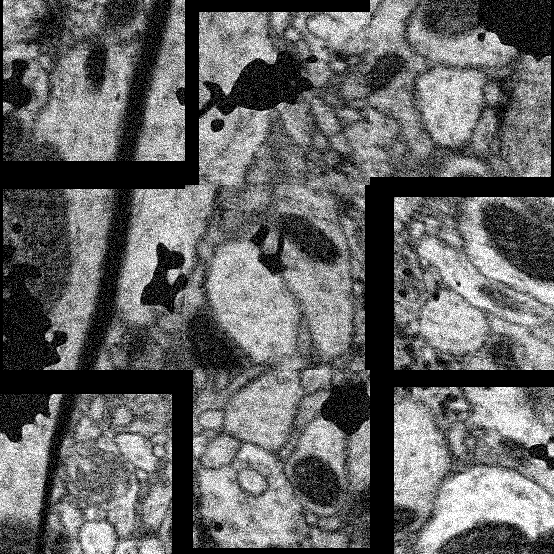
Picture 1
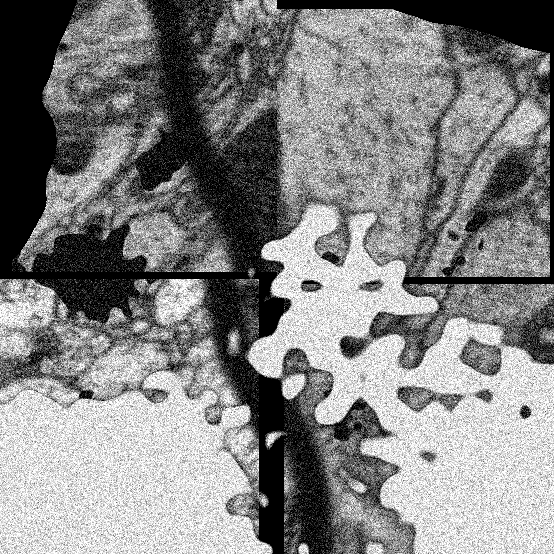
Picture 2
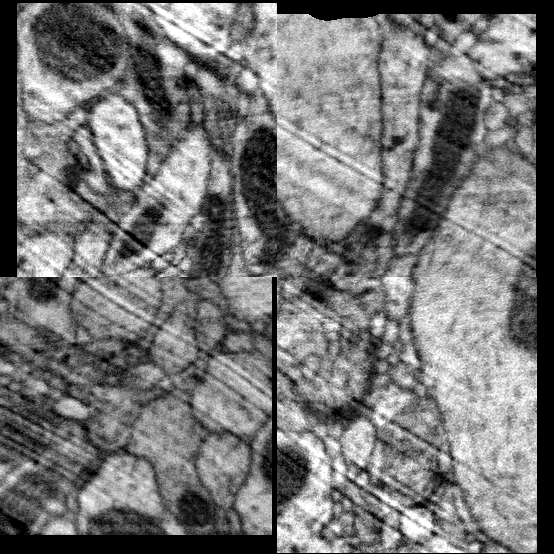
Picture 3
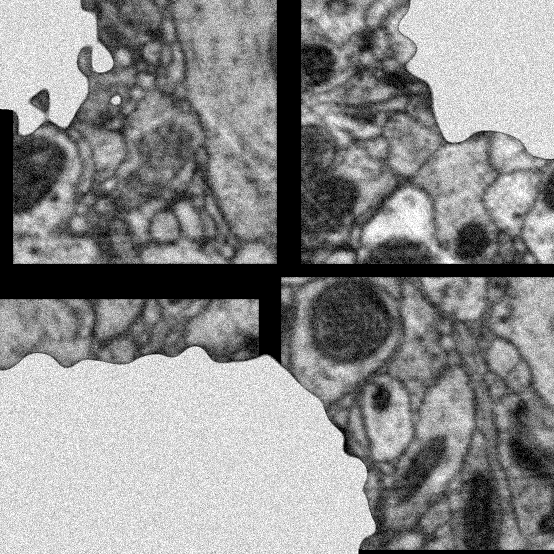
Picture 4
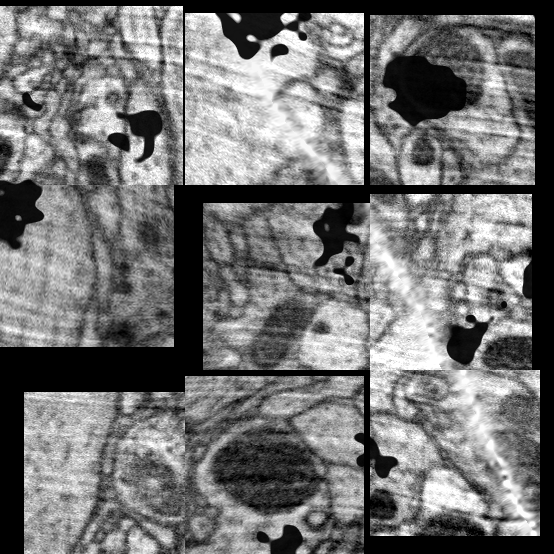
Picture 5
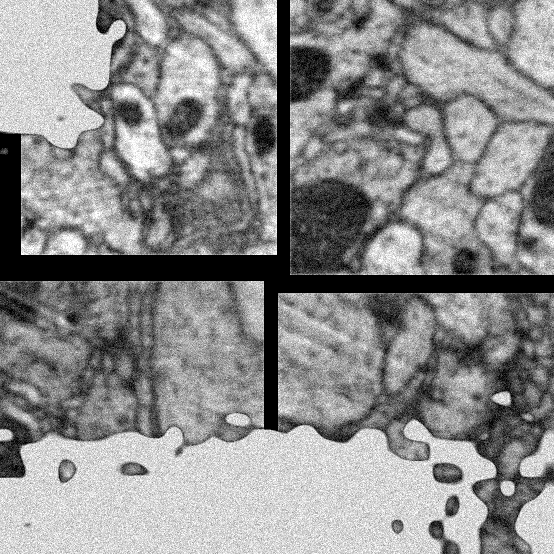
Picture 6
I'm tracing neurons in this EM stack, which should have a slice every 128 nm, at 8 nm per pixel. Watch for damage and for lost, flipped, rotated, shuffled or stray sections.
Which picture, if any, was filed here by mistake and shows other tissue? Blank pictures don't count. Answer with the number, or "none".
none

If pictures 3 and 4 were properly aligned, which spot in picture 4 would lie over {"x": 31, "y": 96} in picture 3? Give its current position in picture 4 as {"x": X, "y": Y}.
{"x": 303, "y": 371}

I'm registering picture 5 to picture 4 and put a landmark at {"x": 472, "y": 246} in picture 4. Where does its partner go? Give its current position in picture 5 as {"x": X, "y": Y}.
{"x": 382, "y": 507}

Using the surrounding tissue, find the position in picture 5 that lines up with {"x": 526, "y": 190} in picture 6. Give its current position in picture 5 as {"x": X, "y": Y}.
{"x": 322, "y": 470}

